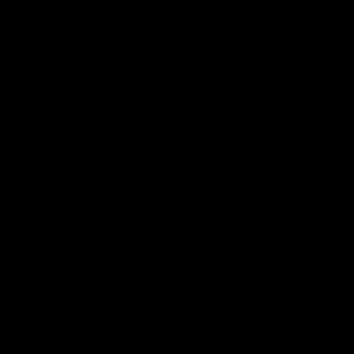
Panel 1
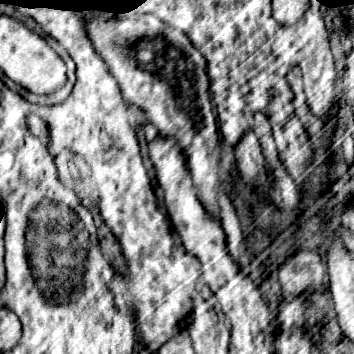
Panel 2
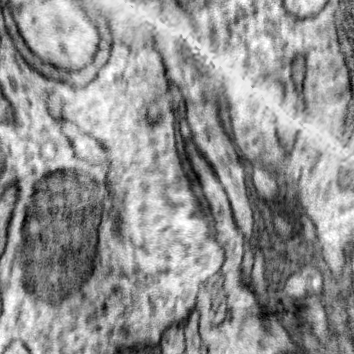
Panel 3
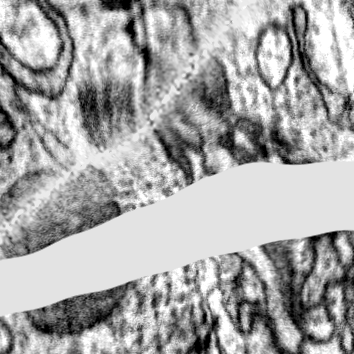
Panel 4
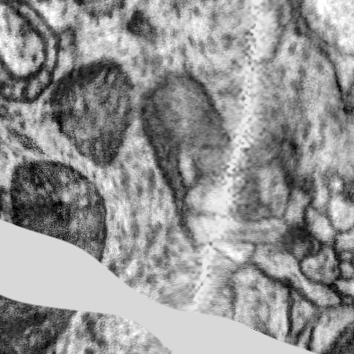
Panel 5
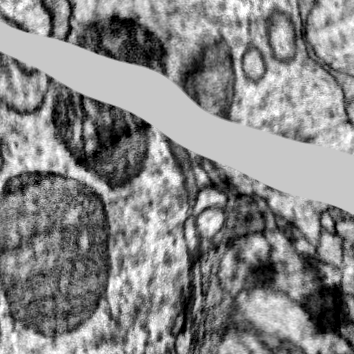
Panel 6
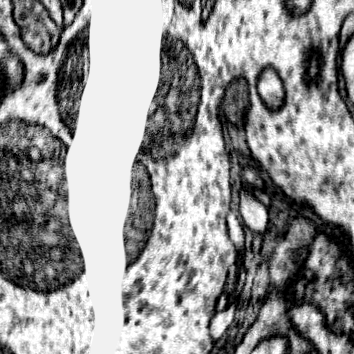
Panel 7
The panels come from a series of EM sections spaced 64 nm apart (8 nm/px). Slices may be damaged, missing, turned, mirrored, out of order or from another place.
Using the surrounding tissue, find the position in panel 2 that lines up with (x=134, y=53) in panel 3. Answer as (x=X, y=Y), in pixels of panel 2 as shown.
(x=97, y=78)

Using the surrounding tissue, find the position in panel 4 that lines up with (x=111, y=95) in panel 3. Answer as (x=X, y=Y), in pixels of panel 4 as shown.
(x=79, y=105)

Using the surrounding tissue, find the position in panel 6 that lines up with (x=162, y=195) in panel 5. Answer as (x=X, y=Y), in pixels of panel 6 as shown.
(x=172, y=202)

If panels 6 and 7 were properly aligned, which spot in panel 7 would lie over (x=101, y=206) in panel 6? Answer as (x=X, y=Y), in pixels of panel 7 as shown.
(x=145, y=178)

